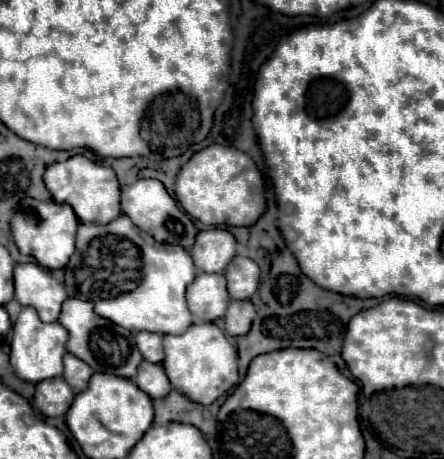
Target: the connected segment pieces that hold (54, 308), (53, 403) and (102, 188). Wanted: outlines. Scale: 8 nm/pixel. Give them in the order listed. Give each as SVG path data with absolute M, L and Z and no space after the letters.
M18 263L14 267L14 285L20 305L34 307L44 323L52 323L60 315L60 305L68 297L64 287L38 263Z
M52 377L48 381L40 381L34 393L34 407L46 417L60 417L72 405L74 391L62 377Z
M84 155L70 157L64 163L54 163L44 173L44 183L56 203L68 203L80 223L106 225L120 215L120 185L112 167L94 163Z

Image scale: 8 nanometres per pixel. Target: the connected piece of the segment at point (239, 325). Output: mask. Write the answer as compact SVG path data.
M230 301L226 311L226 333L228 335L246 335L252 319L256 317L256 309L250 301Z

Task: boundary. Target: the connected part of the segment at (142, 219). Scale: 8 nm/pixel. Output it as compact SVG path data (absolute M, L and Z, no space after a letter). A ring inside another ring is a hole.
M140 179L132 185L124 185L122 213L128 215L136 227L152 235L156 241L172 241L172 245L180 245L186 251L192 247L192 241L198 233L198 227L192 223L192 219L182 209L178 209L176 201L168 195L164 185L156 179Z

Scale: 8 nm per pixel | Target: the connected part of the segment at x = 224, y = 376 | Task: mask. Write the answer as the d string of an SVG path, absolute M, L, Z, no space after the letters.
M214 323L190 325L184 335L164 335L164 361L162 367L170 383L190 401L210 405L238 383L238 355L236 347Z

